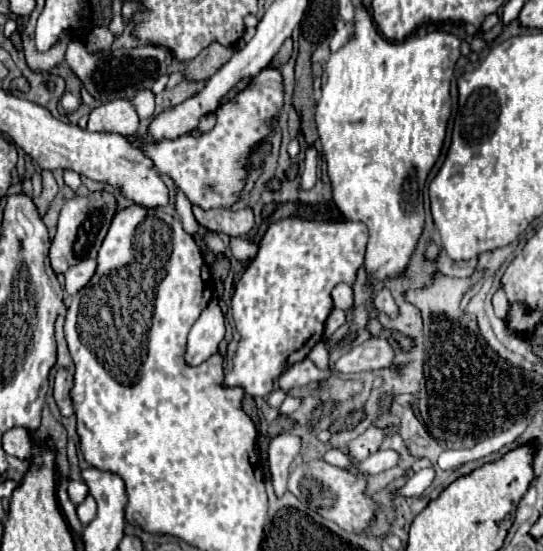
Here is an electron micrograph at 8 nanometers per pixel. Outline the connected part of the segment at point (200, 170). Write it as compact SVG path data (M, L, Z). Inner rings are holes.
M261 70L251 84L235 96L235 100L227 102L217 110L215 128L201 136L193 138L189 134L177 140L145 140L141 134L131 134L127 140L133 148L141 150L147 158L153 160L155 168L161 174L173 178L173 182L185 192L185 196L199 204L201 208L223 208L235 202L237 194L243 190L247 180L247 158L255 144L263 142L271 134L269 120L279 114L283 104L283 78L279 70Z

